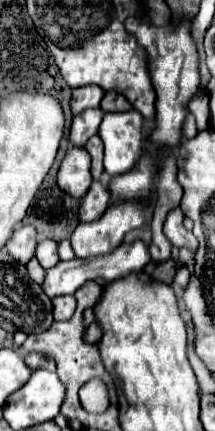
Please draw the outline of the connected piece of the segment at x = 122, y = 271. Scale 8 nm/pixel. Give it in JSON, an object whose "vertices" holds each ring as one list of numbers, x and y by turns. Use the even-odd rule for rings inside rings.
{"vertices":[[134,241,130,245,120,245,116,247,116,251,108,253,108,255,98,255,98,257,86,257,86,259,72,259,72,261,58,261,56,267,46,269,46,277,42,281,42,291,48,297,58,297,58,295,72,295,82,283,90,281,90,279,98,279,102,277,106,283,128,275,130,271,140,271,146,263,150,261,148,255,148,247,146,243]]}

